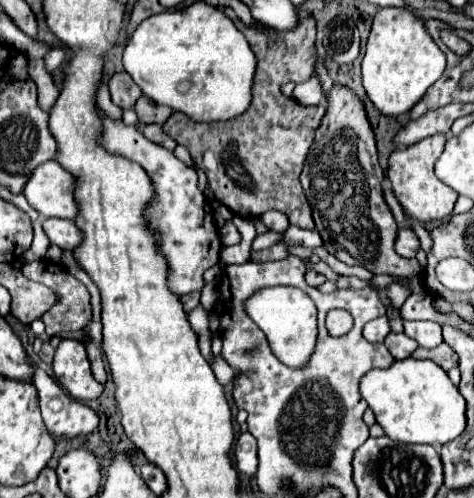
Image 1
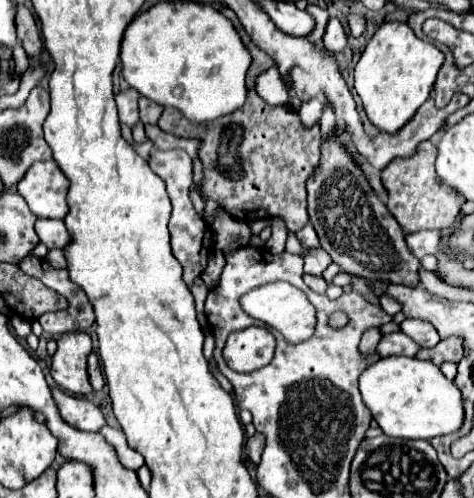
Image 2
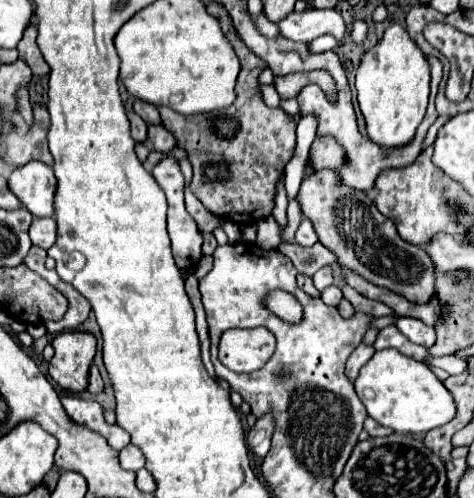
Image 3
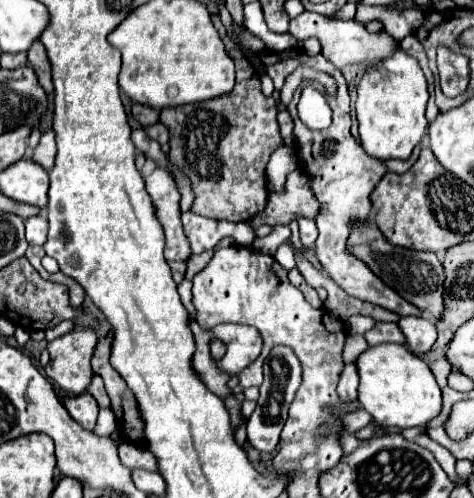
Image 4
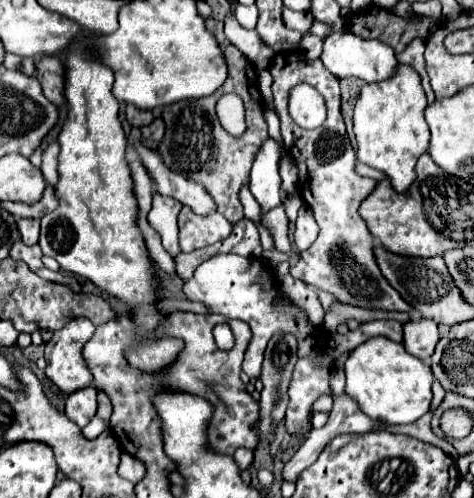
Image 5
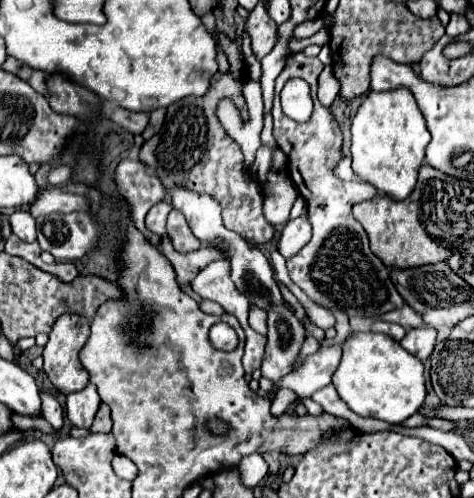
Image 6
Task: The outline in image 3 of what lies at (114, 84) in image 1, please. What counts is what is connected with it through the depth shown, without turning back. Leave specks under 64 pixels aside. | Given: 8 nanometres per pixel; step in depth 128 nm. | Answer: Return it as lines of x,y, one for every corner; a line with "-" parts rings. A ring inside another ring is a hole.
128,112
128,118
130,118
130,128
132,128
132,138
136,142
148,142
148,136
146,136
148,124
140,116
136,116
134,112

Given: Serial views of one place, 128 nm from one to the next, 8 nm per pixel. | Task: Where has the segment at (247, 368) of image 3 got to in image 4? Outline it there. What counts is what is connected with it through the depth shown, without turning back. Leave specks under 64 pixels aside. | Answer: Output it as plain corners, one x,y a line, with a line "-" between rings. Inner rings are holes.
190,320
190,330
194,334
194,340
196,340
196,352
194,352
194,358
192,358
192,368
194,372
198,374
198,378
208,386
212,388
212,392
224,400
226,408
228,408
228,414
230,414
230,422
232,422
232,428
238,430
240,424
246,422
246,416
242,414
242,408
240,408
240,402
236,400
236,396
232,394
232,390
228,388
228,380
236,374
240,374
248,364
252,364
252,360
256,360
256,356
260,354
260,348
262,348
262,340
260,340
260,332
256,332
256,328
252,326
238,326
238,324
218,324
216,328
212,330
202,330
200,324
196,320
-
212,338
220,338
228,350
226,354
220,358
220,360
214,360
212,354
210,354
210,340

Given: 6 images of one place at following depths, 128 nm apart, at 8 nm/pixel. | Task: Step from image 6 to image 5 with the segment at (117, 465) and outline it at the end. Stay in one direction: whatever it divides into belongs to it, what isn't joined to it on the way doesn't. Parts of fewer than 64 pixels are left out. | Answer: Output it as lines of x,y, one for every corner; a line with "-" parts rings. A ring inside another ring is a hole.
122,454
120,456
120,466
118,466
118,474
124,476
130,482
138,482
144,476
144,466
140,464
140,460
136,460
130,454

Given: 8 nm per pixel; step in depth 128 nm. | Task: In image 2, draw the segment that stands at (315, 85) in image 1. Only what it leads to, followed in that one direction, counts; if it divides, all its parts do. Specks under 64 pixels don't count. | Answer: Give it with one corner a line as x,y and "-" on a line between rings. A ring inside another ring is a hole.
310,100
310,102
302,102
302,108
300,108
300,118
302,118
302,124
306,128
312,128
320,122
322,118
322,108
324,104
320,100

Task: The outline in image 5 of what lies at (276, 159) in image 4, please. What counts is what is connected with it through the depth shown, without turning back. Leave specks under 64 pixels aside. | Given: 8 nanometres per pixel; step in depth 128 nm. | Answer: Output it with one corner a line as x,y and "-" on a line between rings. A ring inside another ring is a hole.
266,102
266,110
264,110
264,118
266,118
266,124
268,124
268,130
270,130
270,136
278,142
278,144
282,144
282,140
280,140
280,122
278,122
278,116
276,116
276,112
272,112
270,110
270,106
268,106
268,102

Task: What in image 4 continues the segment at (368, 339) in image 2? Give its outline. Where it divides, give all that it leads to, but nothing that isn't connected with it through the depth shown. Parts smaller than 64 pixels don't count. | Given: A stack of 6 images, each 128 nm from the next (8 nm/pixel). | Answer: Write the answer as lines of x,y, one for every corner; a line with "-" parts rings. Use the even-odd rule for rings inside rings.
354,364
344,366
344,370
340,374
338,396
340,396
342,402
358,400
358,376
356,376
356,366

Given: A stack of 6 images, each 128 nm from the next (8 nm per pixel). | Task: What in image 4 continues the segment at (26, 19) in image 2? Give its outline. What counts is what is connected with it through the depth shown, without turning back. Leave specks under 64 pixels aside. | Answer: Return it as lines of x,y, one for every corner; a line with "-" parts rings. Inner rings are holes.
38,40
36,44
32,44
32,48
28,50
28,62
34,68
40,86
50,94
52,92
52,78
50,78
50,60
46,56
46,50
42,46
42,42

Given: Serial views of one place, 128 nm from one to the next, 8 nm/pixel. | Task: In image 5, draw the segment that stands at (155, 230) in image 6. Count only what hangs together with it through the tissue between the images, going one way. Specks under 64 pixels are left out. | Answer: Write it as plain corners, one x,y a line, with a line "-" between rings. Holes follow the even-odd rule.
158,192
154,194
154,202
152,202
152,210
148,214
148,222
150,226
162,236
162,246
166,248
166,252
170,256
176,256
180,252
178,248
178,226
176,226
176,216
180,212
182,204
168,198
168,196
160,196

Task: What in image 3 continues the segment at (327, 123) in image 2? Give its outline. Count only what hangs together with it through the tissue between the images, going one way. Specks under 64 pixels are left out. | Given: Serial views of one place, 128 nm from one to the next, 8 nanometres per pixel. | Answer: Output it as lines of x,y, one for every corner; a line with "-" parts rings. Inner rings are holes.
330,136
316,138
312,144
312,150
310,150
310,164
314,170
340,168
344,164
344,150

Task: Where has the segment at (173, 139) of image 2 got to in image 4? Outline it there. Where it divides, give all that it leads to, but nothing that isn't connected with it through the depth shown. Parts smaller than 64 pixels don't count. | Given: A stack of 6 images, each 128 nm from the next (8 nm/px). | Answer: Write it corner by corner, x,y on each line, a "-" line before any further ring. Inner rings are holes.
152,124
152,126
146,126
144,128
146,130
146,134
152,138
152,140
156,140
156,142
160,142
160,144
166,144
168,142
168,128
164,126
164,124

